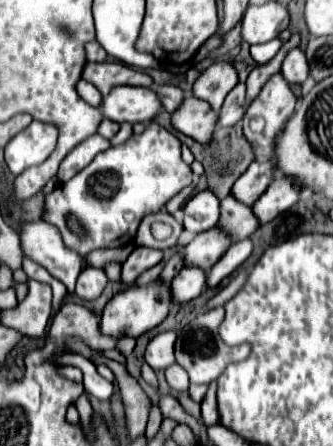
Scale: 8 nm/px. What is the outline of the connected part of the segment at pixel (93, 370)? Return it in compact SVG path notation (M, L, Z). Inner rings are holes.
M67 354L63 360L71 362L73 366L79 366L79 368L83 370L83 384L85 384L85 390L87 390L89 394L93 394L93 396L99 398L99 400L111 398L111 394L113 394L113 384L107 382L107 380L103 380L103 376L99 376L97 366L95 366L91 360L87 360L87 358L81 356L81 354L73 354L73 356Z

